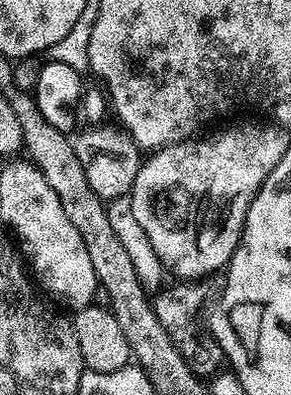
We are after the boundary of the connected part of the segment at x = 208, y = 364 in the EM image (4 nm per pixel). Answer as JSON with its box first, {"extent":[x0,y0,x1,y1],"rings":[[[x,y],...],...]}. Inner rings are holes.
{"extent":[153,271,227,379],"rings":[[[220,271],[211,273],[208,277],[198,279],[179,279],[174,282],[176,285],[160,288],[154,294],[153,304],[157,319],[161,319],[161,327],[173,339],[173,343],[179,349],[179,353],[185,359],[187,366],[201,379],[210,378],[220,372],[225,358],[223,349],[215,341],[211,333],[211,312],[223,298],[223,292],[227,286],[226,272]]]}

